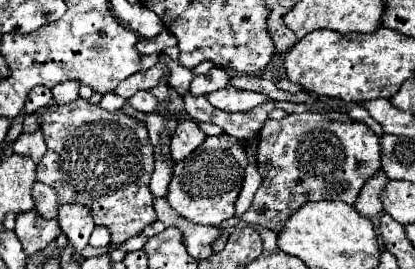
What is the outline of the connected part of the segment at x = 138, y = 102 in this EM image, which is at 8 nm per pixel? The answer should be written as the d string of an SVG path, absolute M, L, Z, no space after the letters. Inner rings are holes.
M138 90L130 100L130 106L134 108L134 110L138 110L138 112L156 112L156 108L158 108L158 100L156 100L156 96L150 92L150 90Z

